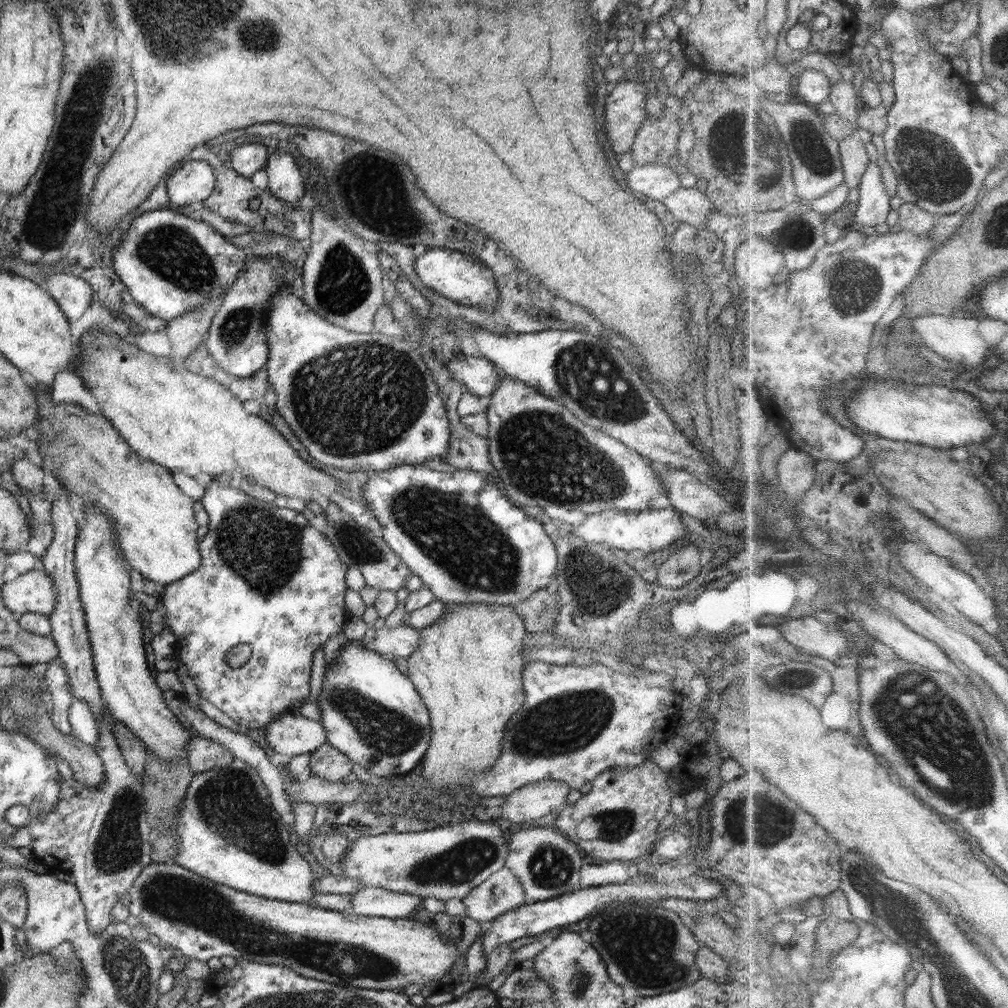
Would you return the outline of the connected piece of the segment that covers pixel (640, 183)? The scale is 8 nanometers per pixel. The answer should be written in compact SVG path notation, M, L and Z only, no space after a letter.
M657 164L635 166L626 174L626 180L635 194L659 201L683 187L678 172Z

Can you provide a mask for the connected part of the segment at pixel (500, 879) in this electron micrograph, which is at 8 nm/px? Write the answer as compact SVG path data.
M502 867L472 888L462 902L465 914L482 923L494 921L498 916L524 906L527 901L520 879L510 867Z

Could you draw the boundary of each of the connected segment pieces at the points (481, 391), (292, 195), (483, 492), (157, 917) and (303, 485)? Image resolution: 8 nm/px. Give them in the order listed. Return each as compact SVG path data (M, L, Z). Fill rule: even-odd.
M460 355L446 363L448 372L474 396L487 396L494 391L499 382L500 369L486 357Z
M279 146L273 153L269 153L263 170L268 175L267 189L270 194L289 205L301 204L306 183L294 156L291 156L284 146Z
M402 464L402 466L390 468L390 470L378 472L380 472L380 476L374 476L374 478L368 476L367 482L361 487L361 502L374 511L374 516L382 528L382 538L388 543L388 546L414 575L420 577L423 585L432 592L437 601L442 601L446 605L479 603L514 609L522 600L542 588L547 588L551 583L551 578L554 576L558 564L556 545L542 528L542 524L538 524L538 521L534 520L534 517L531 517L523 507L511 501L487 472L470 469L446 469L434 464L406 464L406 466Z
M152 862L146 868L142 868L142 872L138 875L138 878L134 880L132 888L128 889L130 894L129 914L132 916L138 916L140 918L140 924L142 924L146 930L155 934L162 942L163 946L174 949L177 954L190 956L191 960L205 960L210 958L218 958L221 956L233 956L236 958L242 958L242 960L248 960L250 962L258 962L260 964L280 964L292 968L300 976L311 978L314 980L321 980L322 982L329 982L330 984L338 984L340 986L356 987L356 988L372 988L374 990L392 990L402 991L406 986L410 984L420 984L427 986L428 984L440 983L440 980L450 972L450 968L454 966L454 962L458 960L460 951L456 947L456 943L452 943L448 937L443 937L440 933L436 932L434 928L423 925L420 922L412 921L410 918L391 919L375 916L358 915L354 912L336 912L326 910L325 908L314 907L310 903L298 903L298 902L284 902L283 900L272 900L268 898L262 898L262 896L256 896L248 894L247 892L240 892L235 888L230 888L225 884L218 884L213 880L208 880L203 876L196 874L184 868L176 865L175 863L154 863Z
M84 332L81 340L81 365L78 367L80 378L96 397L100 409L104 410L113 428L143 459L162 464L171 474L180 472L194 479L198 474L224 479L242 474L244 478L250 478L252 482L276 492L278 496L287 496L288 499L314 501L314 494L330 497L333 491L339 491L340 485L335 477L302 459L272 423L258 414L246 412L243 402L216 380L190 372L182 363L168 356L148 354L140 350L140 346L106 332Z

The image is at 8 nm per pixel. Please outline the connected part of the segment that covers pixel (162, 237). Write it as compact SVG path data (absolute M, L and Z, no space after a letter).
M160 208L142 212L132 220L119 248L112 252L111 262L132 298L150 314L168 322L200 308L210 298L223 297L238 278L238 274L242 272L242 268L246 266L246 260L242 249L227 242L222 234L216 232L209 224L174 210Z

